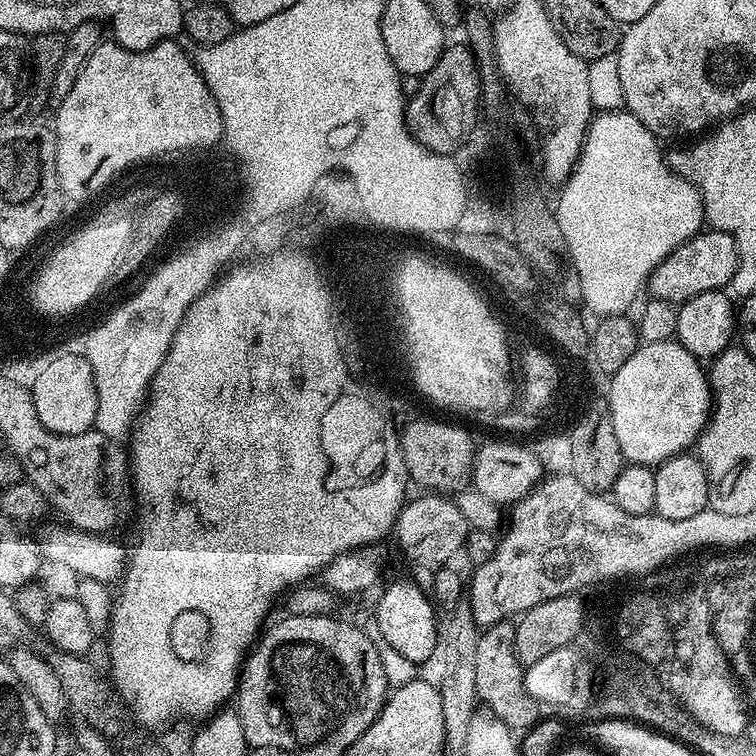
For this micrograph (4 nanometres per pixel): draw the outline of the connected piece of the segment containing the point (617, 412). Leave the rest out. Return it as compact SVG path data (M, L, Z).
M675 339L653 344L641 343L630 358L610 376L608 402L614 414L614 433L628 464L659 466L672 456L681 455L699 440L712 406L709 377L700 369L701 361L691 356Z

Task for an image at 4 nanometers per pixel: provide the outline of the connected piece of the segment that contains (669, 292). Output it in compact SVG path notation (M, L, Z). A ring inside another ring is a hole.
M715 230L701 231L682 246L678 246L654 269L646 285L647 291L657 300L668 300L674 305L694 298L698 294L719 292L732 283L740 265L738 246L734 238L725 232Z

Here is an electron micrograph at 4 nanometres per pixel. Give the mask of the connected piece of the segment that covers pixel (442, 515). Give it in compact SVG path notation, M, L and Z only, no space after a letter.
M420 494L417 500L409 499L400 509L394 537L400 548L416 564L432 564L444 566L456 551L465 547L470 531L466 518L462 518L462 510L458 510L455 499L444 494Z

